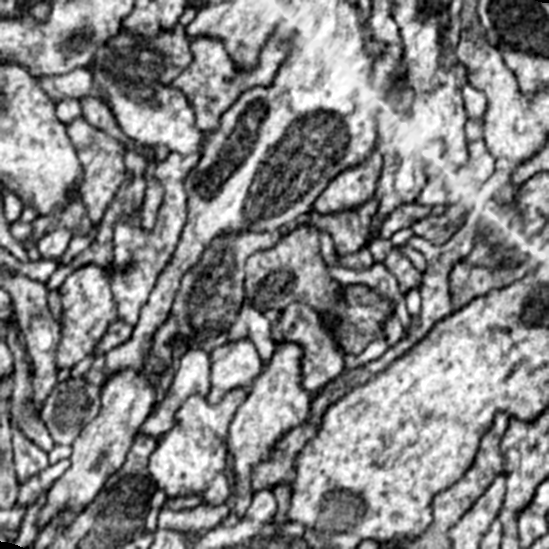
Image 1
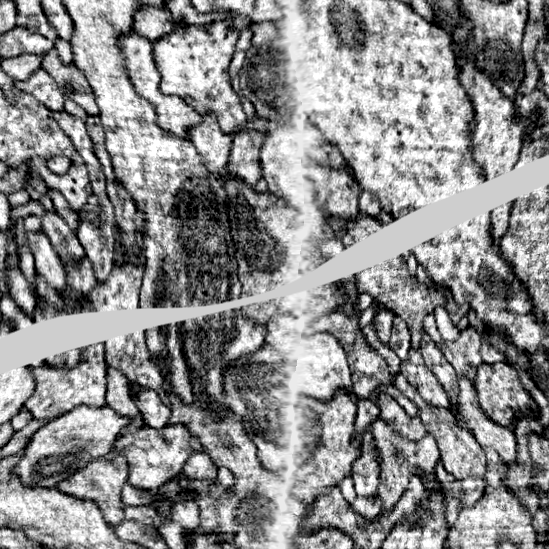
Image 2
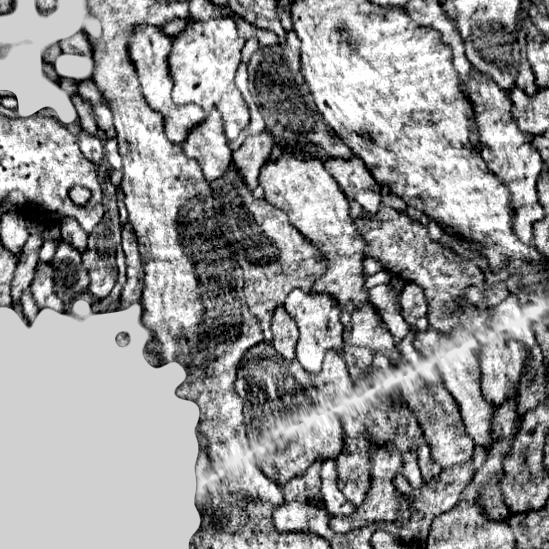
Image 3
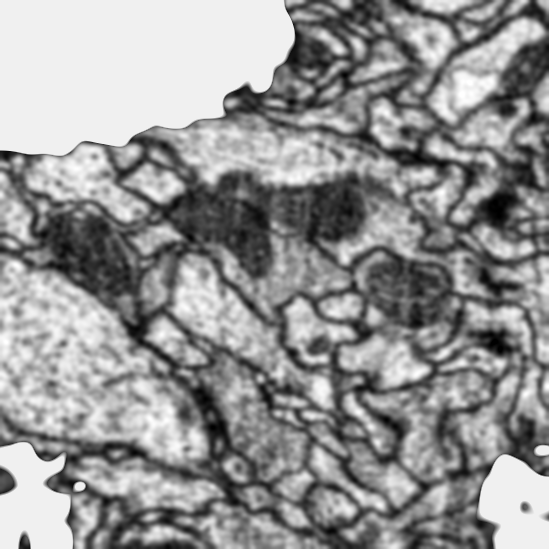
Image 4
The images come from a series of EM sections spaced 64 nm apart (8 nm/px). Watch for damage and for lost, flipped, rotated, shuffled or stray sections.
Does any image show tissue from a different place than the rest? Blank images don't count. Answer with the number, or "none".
none

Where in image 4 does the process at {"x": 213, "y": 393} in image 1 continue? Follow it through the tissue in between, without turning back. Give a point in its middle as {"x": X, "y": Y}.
{"x": 162, "y": 185}

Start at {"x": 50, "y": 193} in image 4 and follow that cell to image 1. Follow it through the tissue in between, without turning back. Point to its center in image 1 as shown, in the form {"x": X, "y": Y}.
{"x": 188, "y": 459}

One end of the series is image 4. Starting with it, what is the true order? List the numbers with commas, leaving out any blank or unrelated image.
4, 3, 2, 1

